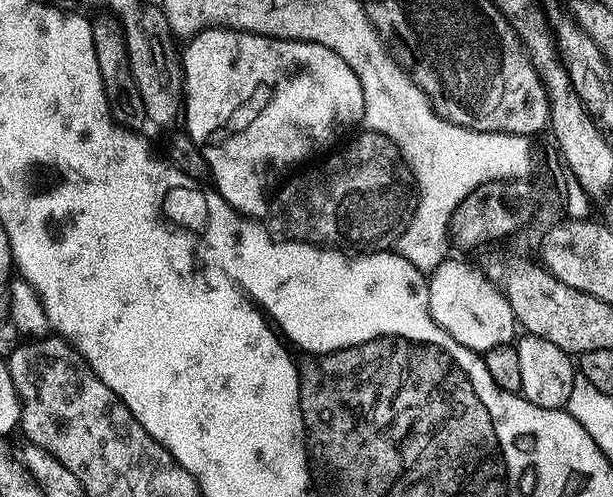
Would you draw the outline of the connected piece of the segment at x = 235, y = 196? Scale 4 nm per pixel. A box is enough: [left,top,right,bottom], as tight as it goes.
[183,28,364,217]

